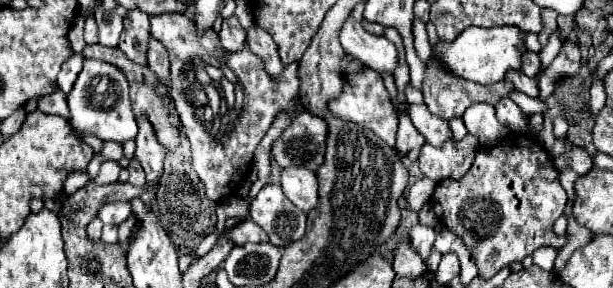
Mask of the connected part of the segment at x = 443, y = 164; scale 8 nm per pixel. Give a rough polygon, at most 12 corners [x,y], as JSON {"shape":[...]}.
{"shape":[[473,135],[439,149],[425,143],[421,173],[437,183],[469,171],[479,143]]}

